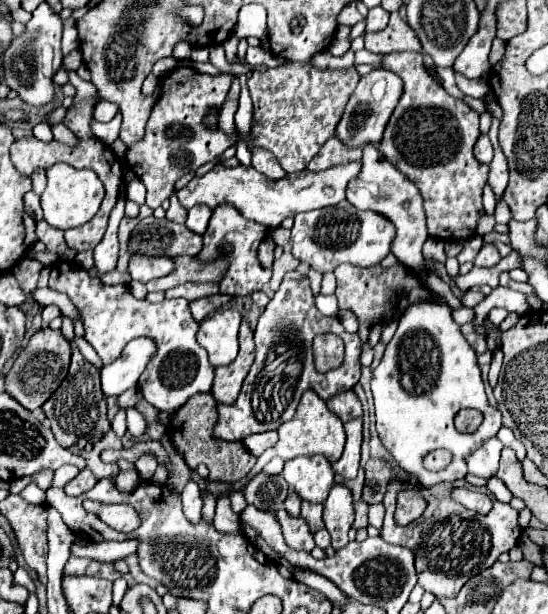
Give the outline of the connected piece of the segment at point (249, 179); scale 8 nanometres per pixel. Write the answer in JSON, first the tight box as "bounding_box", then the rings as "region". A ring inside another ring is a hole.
{"bounding_box":[176,160,362,228],"region":[[[362,160],[342,164],[338,168],[328,168],[326,172],[302,170],[302,172],[286,174],[282,180],[270,180],[248,166],[230,168],[224,164],[216,164],[208,174],[194,176],[186,188],[176,192],[176,196],[186,210],[196,204],[206,204],[208,208],[216,208],[220,204],[230,204],[230,206],[238,208],[238,212],[242,212],[244,218],[254,220],[268,228],[278,228],[280,222],[288,216],[316,210],[316,208],[334,206],[334,204],[342,202],[346,196],[346,184],[350,180],[354,180],[354,176],[358,176],[358,168],[362,168]]]}

